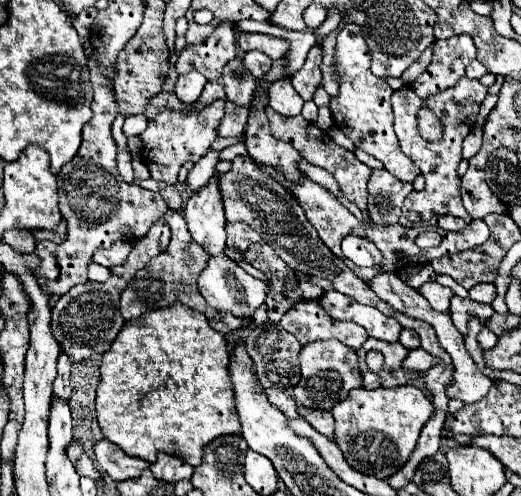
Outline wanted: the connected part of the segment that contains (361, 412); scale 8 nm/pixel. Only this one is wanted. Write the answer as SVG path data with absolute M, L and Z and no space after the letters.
M416 386L378 388L378 390L352 390L350 396L332 408L336 420L334 442L344 452L352 468L380 480L398 472L416 450L422 426L432 416L434 406Z

